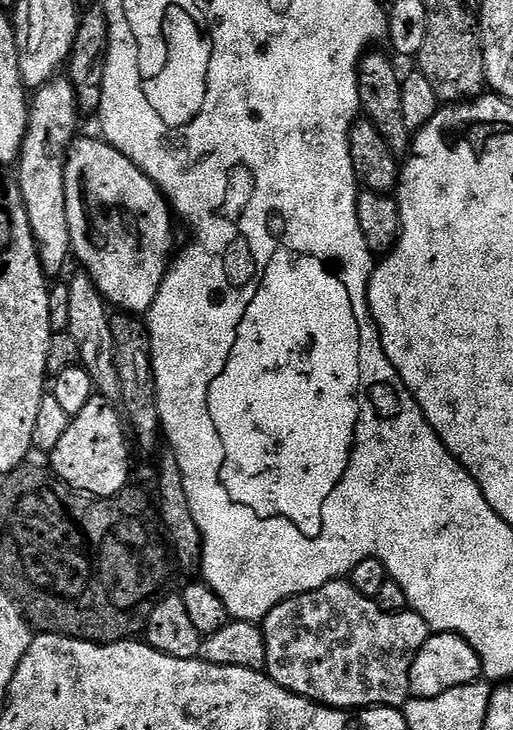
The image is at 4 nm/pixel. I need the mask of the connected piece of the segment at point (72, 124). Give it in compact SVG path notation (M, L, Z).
M57 74L31 93L28 129L20 147L14 175L16 185L22 190L22 202L26 206L26 218L30 218L30 230L34 234L40 265L44 268L44 275L49 278L56 278L72 256L70 222L66 218L65 174L68 147L77 139L76 127L80 119L82 113L78 98L67 75Z

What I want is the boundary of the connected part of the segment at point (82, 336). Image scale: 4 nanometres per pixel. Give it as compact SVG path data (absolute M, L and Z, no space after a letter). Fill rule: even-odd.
M79 274L73 280L67 281L70 290L70 326L68 332L78 342L78 354L80 355L80 367L90 374L93 389L106 400L113 402L120 399L120 387L118 386L118 366L114 362L114 334L110 330L109 305L103 294L94 286L92 279L87 274Z

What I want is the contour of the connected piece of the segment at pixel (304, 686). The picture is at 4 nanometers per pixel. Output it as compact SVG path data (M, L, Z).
M331 580L318 590L282 601L262 621L266 638L266 674L287 692L298 694L327 708L363 710L365 708L395 708L410 699L410 672L415 656L428 640L428 623L414 611L390 614L382 611L375 600L354 590L350 582Z

